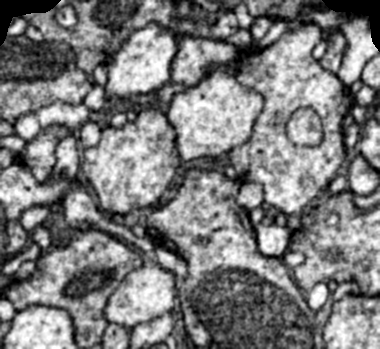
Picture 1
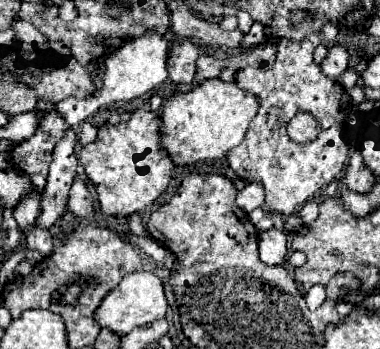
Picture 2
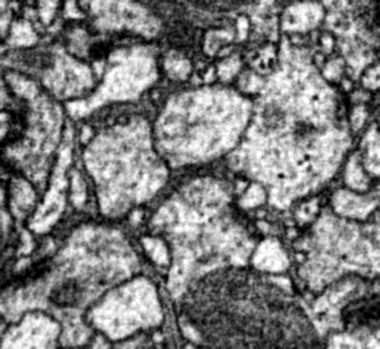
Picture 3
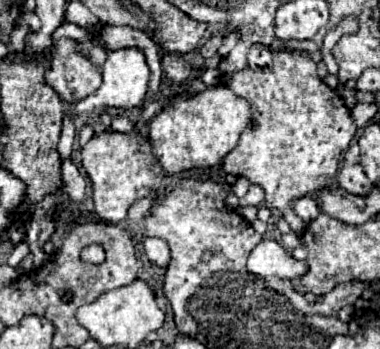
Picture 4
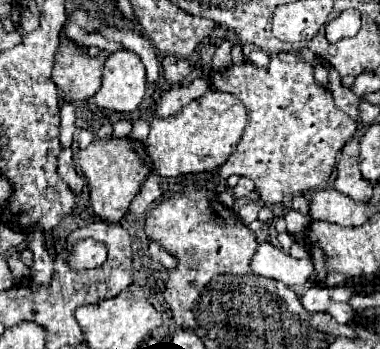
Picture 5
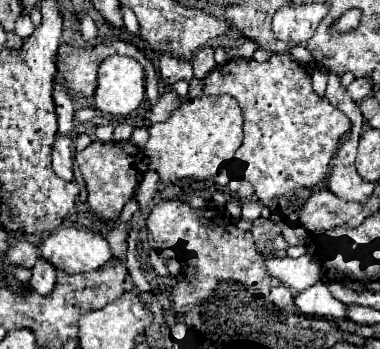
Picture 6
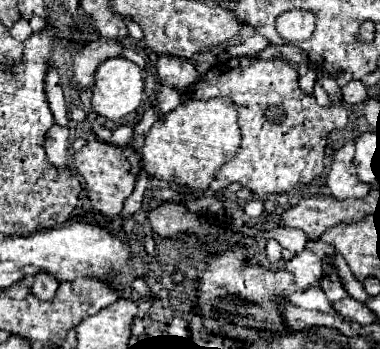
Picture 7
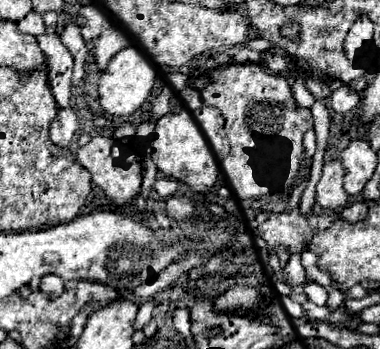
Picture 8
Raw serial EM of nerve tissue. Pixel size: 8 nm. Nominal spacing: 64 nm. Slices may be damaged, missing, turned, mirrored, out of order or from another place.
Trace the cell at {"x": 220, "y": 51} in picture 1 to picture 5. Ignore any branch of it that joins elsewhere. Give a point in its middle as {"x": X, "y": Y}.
{"x": 174, "y": 69}

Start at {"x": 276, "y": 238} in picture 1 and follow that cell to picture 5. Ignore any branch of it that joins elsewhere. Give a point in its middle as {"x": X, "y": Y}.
{"x": 272, "y": 262}

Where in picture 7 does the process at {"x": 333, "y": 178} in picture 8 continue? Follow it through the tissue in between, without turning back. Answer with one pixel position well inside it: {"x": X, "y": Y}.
{"x": 342, "y": 181}

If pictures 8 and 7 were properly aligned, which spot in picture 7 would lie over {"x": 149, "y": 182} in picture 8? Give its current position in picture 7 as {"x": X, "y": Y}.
{"x": 139, "y": 189}

